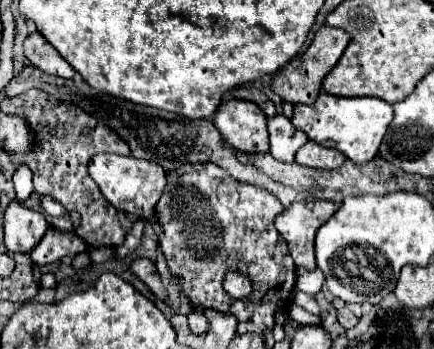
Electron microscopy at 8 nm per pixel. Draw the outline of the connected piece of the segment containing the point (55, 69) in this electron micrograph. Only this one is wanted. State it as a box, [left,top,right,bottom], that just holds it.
[24,32,74,78]

